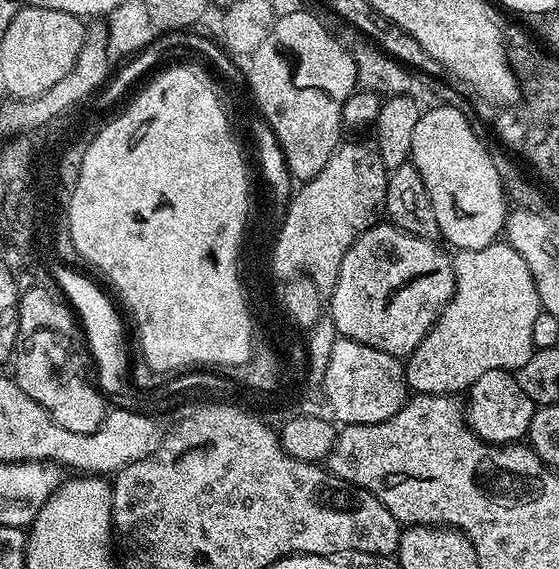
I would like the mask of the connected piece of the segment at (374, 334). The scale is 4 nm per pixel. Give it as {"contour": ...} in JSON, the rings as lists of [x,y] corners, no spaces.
{"contour":[[[381,221],[366,233],[362,233],[358,241],[354,241],[350,249],[346,249],[341,268],[338,269],[338,281],[330,296],[330,318],[336,326],[337,336],[353,339],[374,349],[382,349],[382,353],[397,357],[412,355],[428,330],[436,324],[436,319],[445,305],[456,294],[453,256],[447,255],[438,244],[439,242],[430,239],[414,237],[387,221]]]}

